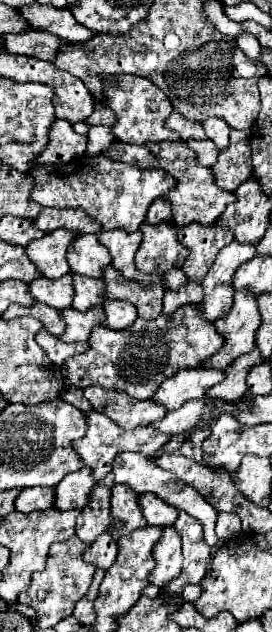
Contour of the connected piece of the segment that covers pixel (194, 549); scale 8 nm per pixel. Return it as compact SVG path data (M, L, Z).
M181 511L173 527L183 539L185 561L183 561L183 573L163 589L167 593L181 591L189 583L199 583L205 577L211 561L211 547L203 541L203 527L201 523L197 523L197 519Z

